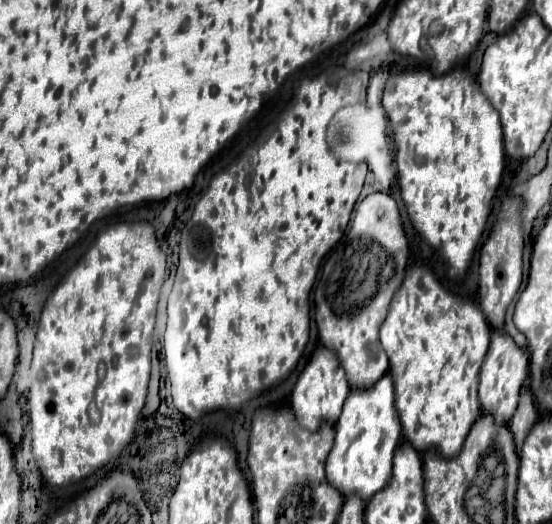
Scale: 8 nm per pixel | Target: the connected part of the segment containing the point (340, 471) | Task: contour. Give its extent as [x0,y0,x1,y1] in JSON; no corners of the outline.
[327,374,401,500]

